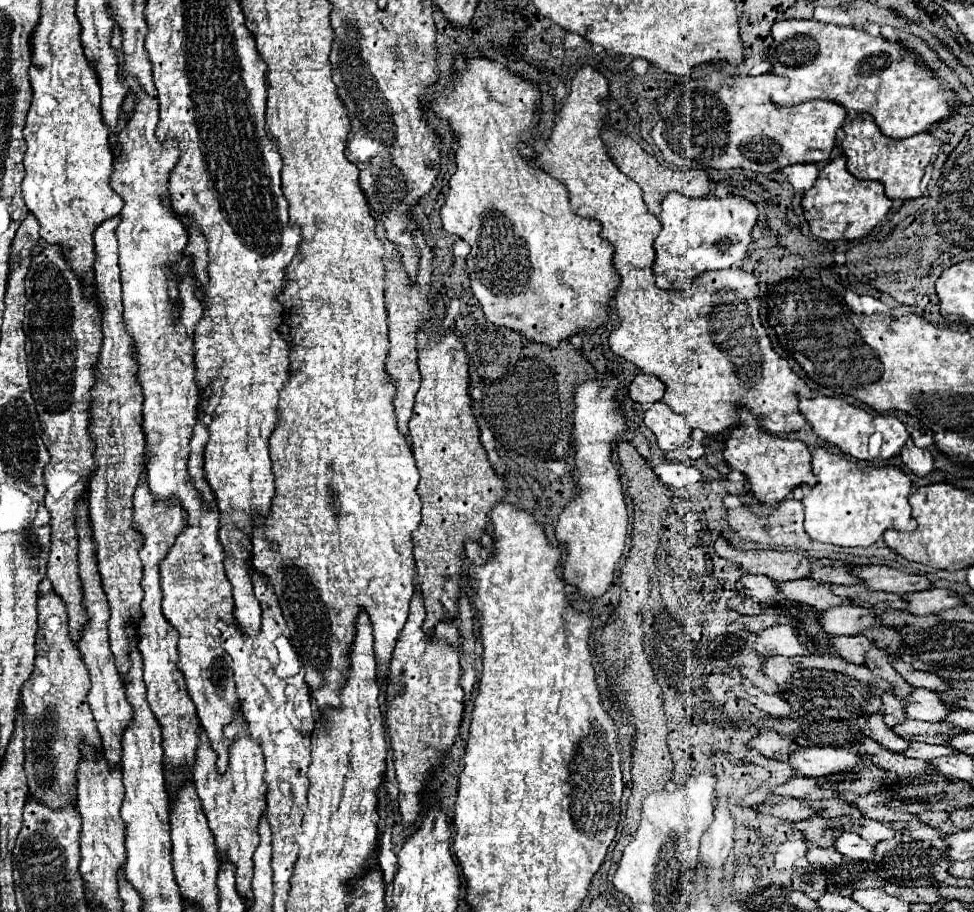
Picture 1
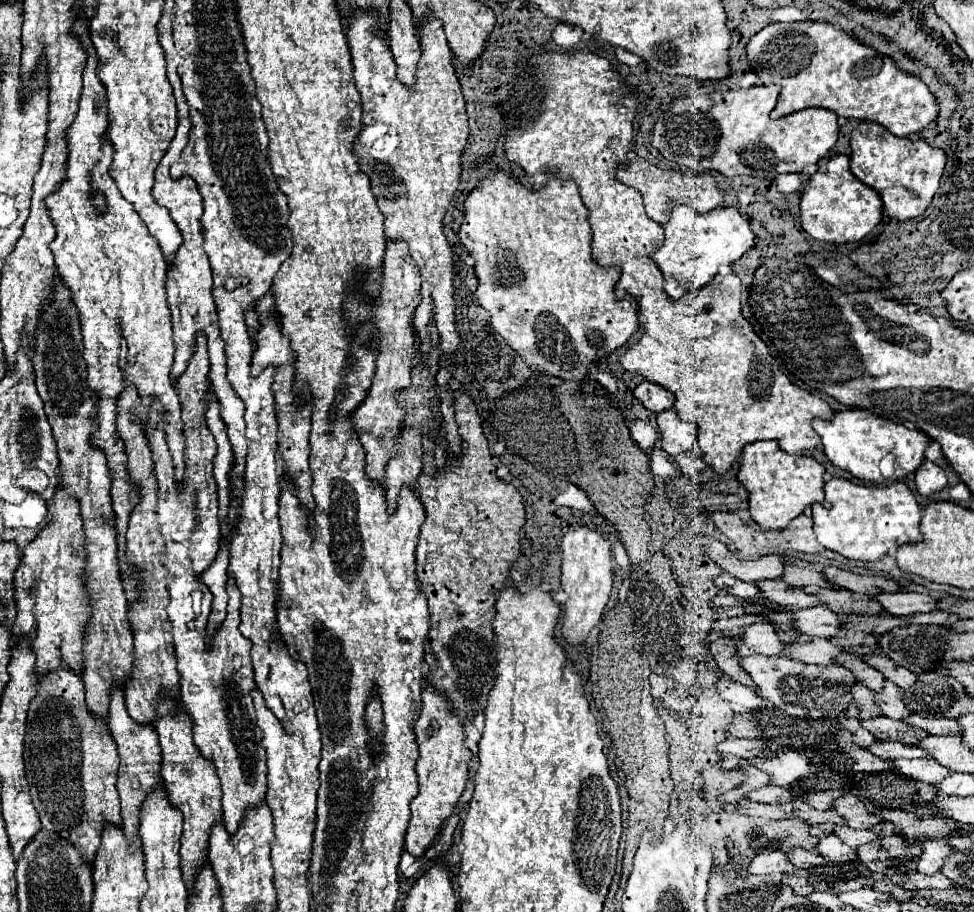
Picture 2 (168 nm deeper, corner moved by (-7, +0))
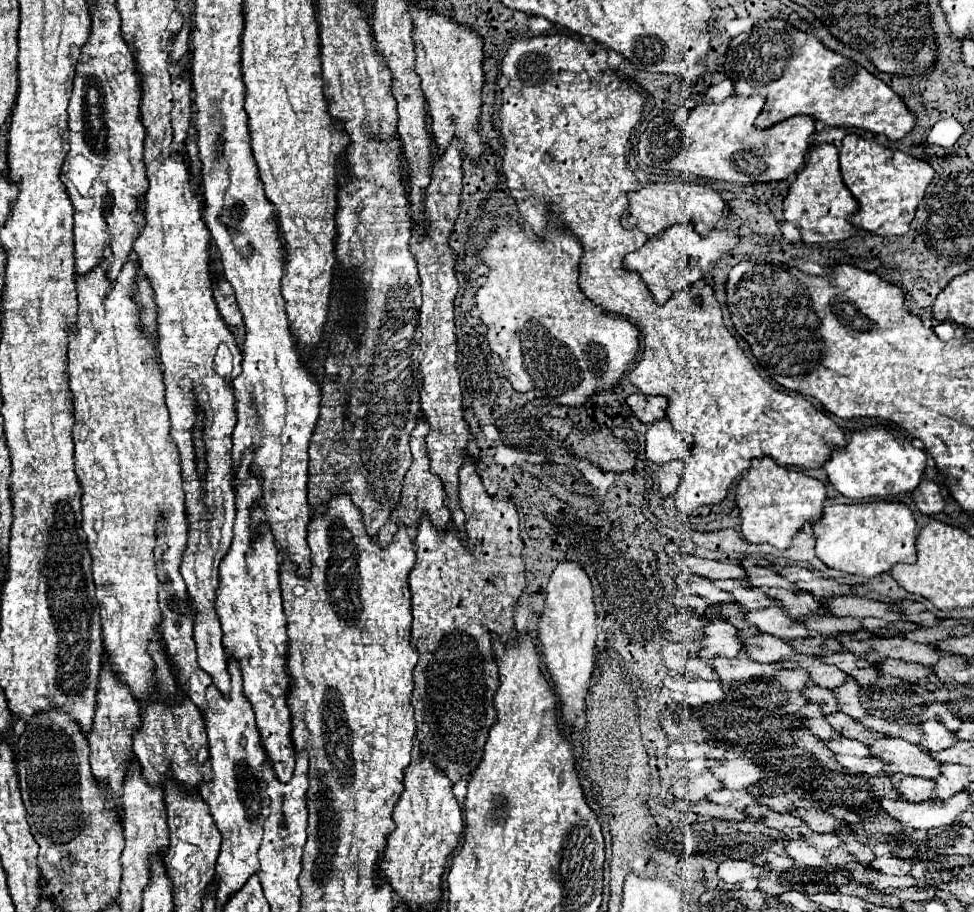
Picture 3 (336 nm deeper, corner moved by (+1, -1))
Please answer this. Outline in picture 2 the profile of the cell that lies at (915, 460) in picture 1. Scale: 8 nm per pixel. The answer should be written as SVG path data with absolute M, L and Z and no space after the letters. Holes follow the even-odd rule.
M925 459L921 463L921 467L915 471L915 485L917 485L917 491L927 497L927 495L943 489L947 485L947 477L937 463Z

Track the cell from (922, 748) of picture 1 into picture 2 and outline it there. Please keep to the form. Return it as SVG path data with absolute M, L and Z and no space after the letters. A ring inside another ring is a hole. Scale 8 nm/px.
M875 743L869 747L869 751L881 759L915 759L915 757L927 757L927 749L917 747L917 745L905 745L905 743Z

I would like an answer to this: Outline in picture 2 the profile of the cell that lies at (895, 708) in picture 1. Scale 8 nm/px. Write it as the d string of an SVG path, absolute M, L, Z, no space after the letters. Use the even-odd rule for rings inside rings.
M855 685L851 687L851 693L853 693L857 707L861 709L861 719L871 719L873 715L881 715L875 703L875 693L871 689L867 689L865 685Z

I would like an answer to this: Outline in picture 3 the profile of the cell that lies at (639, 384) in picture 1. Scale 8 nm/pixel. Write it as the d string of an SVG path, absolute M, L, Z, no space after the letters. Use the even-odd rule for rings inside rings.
M633 394L627 398L629 408L633 410L635 418L643 424L653 424L661 418L665 418L667 410L667 398L665 396L647 396L647 394Z

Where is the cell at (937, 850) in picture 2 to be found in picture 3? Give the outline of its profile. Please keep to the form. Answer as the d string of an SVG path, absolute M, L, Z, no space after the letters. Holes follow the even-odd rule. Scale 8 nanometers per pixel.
M881 856L881 858L871 860L869 868L879 870L883 874L903 876L903 874L909 874L909 870L913 868L913 862L911 860L899 860L899 858L893 858L893 856Z

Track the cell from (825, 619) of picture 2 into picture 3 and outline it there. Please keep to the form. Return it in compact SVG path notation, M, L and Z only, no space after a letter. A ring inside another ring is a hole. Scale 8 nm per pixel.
M769 606L769 608L761 608L761 610L749 610L749 612L745 612L745 620L751 626L755 624L755 628L759 632L771 634L771 636L781 638L781 640L809 636L809 630L805 628L805 624L787 618L777 606Z

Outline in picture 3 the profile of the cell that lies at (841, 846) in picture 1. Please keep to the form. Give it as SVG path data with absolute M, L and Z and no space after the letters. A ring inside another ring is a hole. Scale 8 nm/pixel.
M789 842L785 846L785 852L794 860L796 868L821 866L823 864L823 856L817 854L817 850L811 848L807 842Z

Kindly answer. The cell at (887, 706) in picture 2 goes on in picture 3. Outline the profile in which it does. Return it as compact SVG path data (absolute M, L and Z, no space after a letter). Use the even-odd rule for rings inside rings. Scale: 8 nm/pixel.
M847 678L841 686L833 688L833 696L837 698L837 706L843 714L855 720L867 716L867 710L859 702L859 684L853 678Z

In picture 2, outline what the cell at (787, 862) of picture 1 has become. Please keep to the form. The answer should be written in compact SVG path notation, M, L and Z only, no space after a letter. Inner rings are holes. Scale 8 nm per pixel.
M763 851L751 863L751 873L757 873L757 875L763 875L763 873L773 875L773 873L789 873L789 871L793 871L793 865L785 851Z

